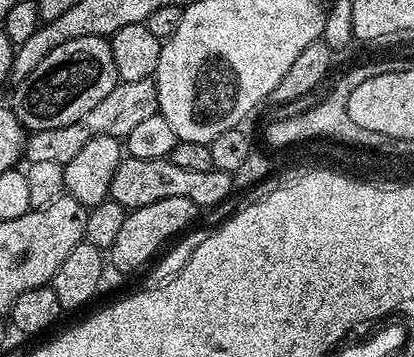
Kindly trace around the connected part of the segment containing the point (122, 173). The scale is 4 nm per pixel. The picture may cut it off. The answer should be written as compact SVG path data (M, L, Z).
M125 156L118 163L118 171L114 171L114 179L110 179L109 198L117 201L125 211L138 207L146 207L146 203L158 203L158 199L190 199L198 207L204 205L220 205L232 193L233 174L223 173L212 168L210 171L185 171L182 167L174 167L171 159L134 159Z

